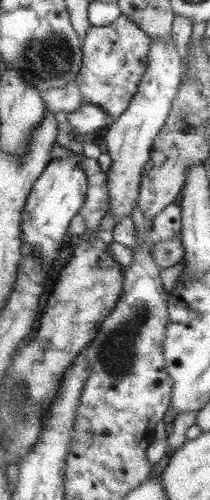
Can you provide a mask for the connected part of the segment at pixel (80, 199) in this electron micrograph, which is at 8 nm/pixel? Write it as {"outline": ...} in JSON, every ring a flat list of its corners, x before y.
{"outline":[[71,153,65,159,49,160,45,169,33,182,21,211,21,243,24,252,30,252,41,261,41,265,51,265,62,245,63,236,71,218,78,213,86,198,87,177,77,165,77,155]]}

